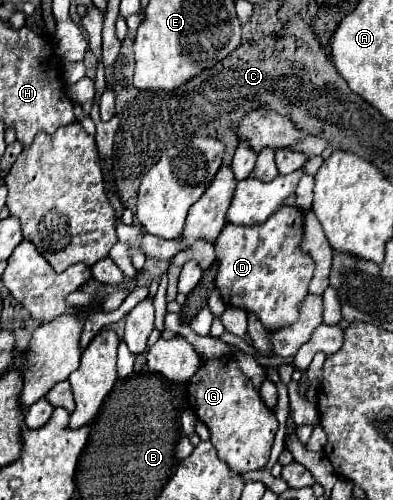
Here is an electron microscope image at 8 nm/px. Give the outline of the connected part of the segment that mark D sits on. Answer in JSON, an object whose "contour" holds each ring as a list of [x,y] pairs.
{"contour":[[[280,207],[262,225],[226,225],[214,245],[220,263],[216,287],[224,303],[258,315],[266,329],[278,329],[296,321],[298,305],[308,295],[308,283],[314,273],[314,261],[300,249],[302,229],[304,219],[296,207]]]}

